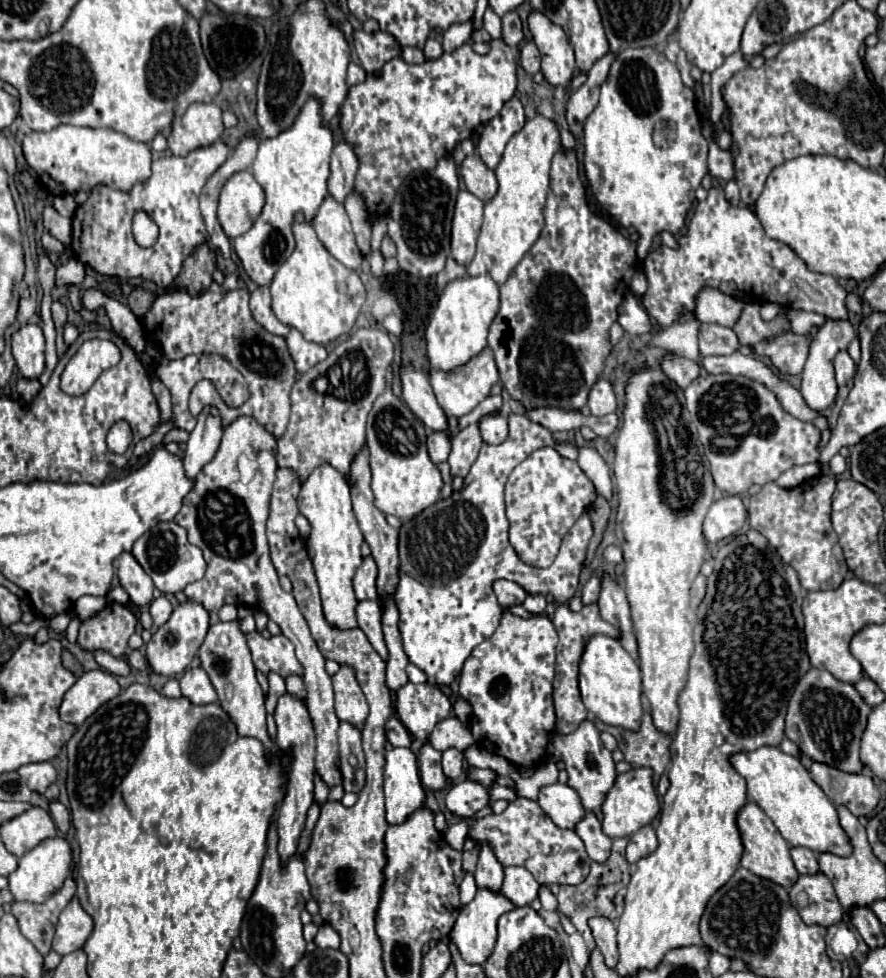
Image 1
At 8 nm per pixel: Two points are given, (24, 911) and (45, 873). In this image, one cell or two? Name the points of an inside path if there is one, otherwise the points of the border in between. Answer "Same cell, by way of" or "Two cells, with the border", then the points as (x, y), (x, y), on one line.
Two cells, with the border (15, 901), (31, 902), (34, 904), (44, 903), (60, 890), (64, 885), (65, 879), (73, 874)

